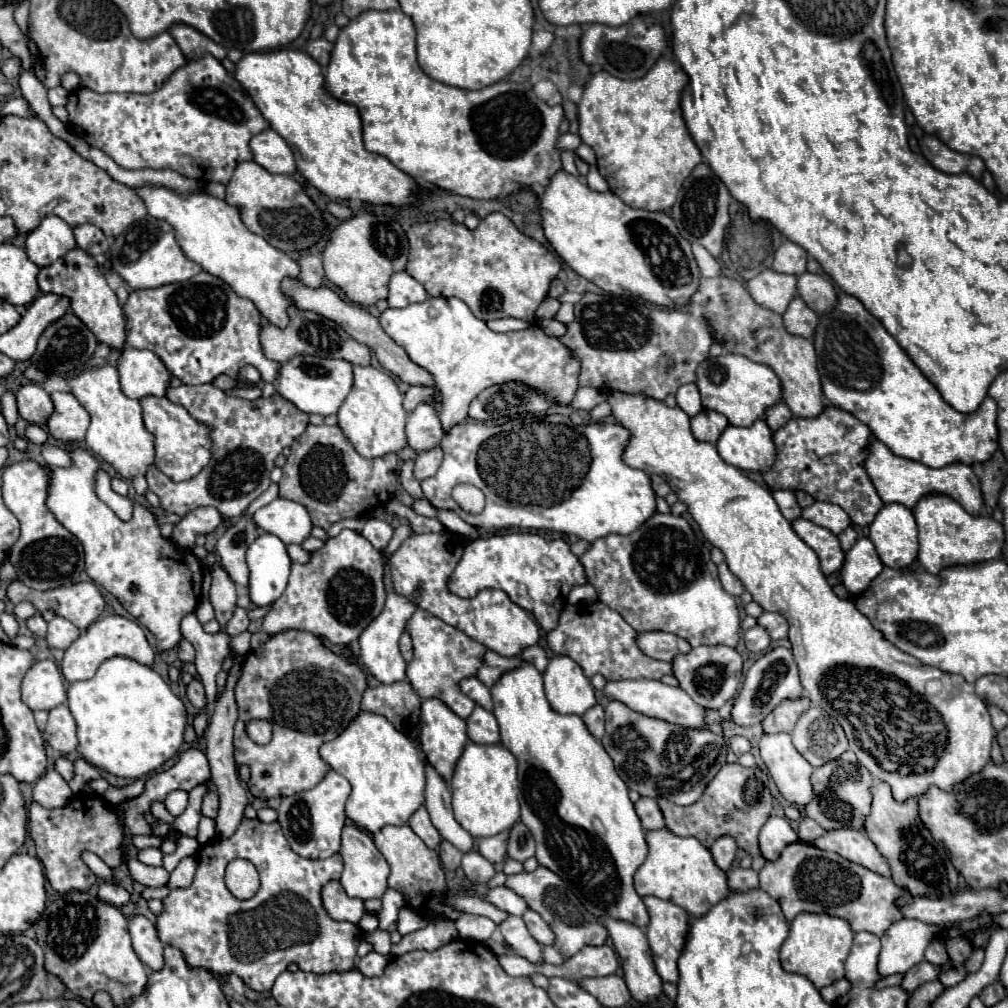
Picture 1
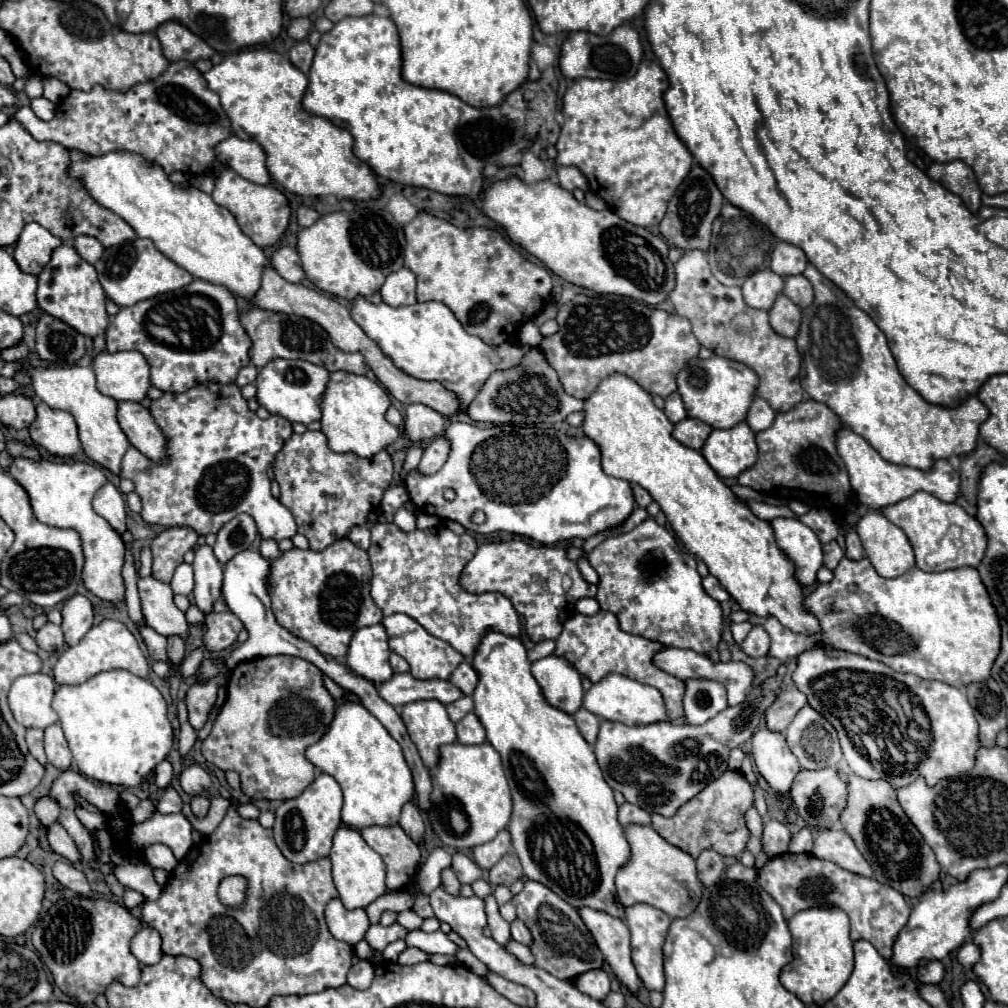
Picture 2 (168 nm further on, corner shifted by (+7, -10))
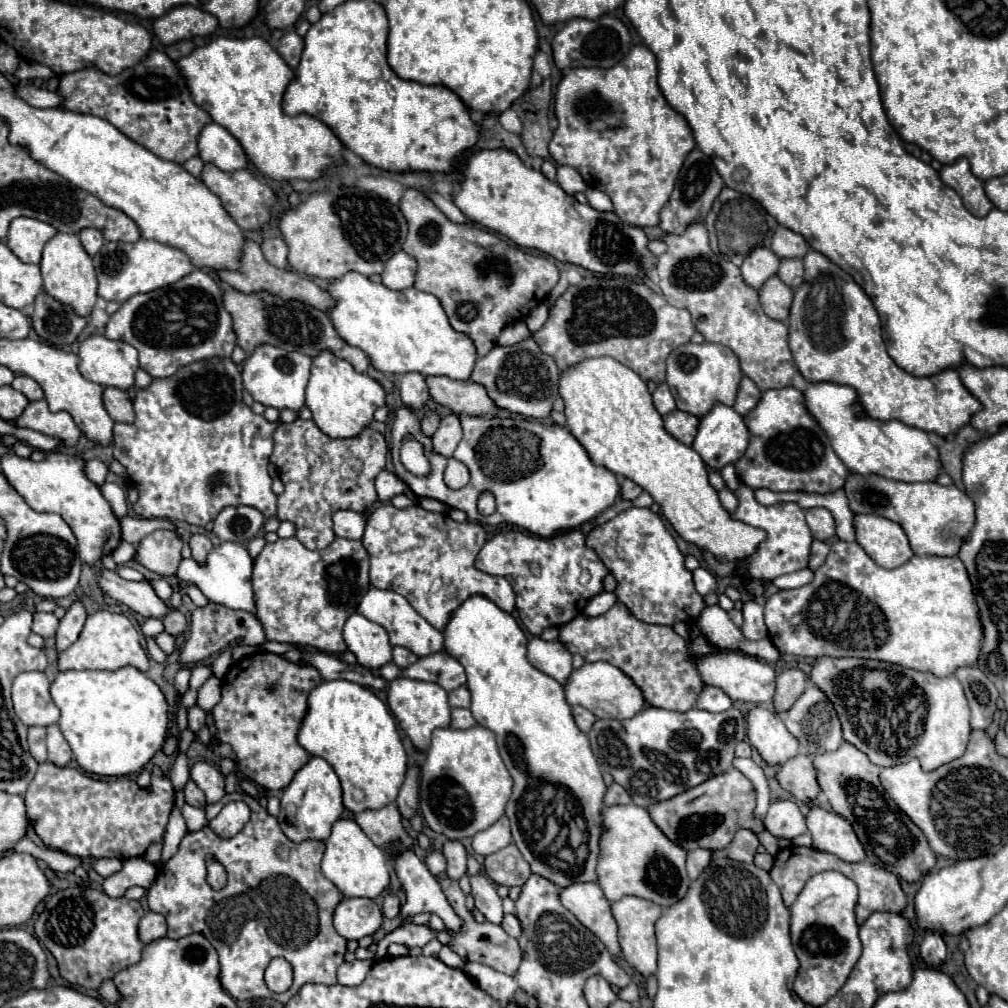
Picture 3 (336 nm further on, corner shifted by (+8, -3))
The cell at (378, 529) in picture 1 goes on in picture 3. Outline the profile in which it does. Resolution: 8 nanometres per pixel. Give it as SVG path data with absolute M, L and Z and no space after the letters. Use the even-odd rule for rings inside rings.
M337 510L333 514L333 532L339 538L359 540L365 530L365 518L353 510Z

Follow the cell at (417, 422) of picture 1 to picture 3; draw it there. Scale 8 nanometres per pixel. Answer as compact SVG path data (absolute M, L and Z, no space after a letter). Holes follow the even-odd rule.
M407 372L401 376L401 400L409 408L423 408L429 400L429 388L425 376L419 372Z

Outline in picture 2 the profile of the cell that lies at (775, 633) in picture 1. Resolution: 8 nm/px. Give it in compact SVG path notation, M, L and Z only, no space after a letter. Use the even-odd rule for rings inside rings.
M866 557L860 561L842 559L840 565L834 569L834 579L830 583L818 585L816 591L806 597L806 603L814 603L814 613L822 623L822 633L796 635L790 629L782 627L776 617L768 617L762 627L772 639L768 651L770 657L786 661L806 649L812 649L822 639L824 647L836 647L848 653L864 655L868 659L886 663L894 671L914 673L920 679L934 679L960 689L970 683L982 683L990 679L992 665L1000 653L1000 619L984 583L980 581L980 573L974 567L960 567L938 573L926 573L918 567L912 567L902 577L884 579L874 571Z

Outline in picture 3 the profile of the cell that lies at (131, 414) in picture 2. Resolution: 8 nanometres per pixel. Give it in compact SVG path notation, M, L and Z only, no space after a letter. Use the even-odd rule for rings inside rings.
M107 386L103 390L103 404L105 404L105 410L109 412L109 416L113 420L119 420L119 422L131 422L131 420L135 420L133 404L131 404L131 398L127 396L125 390Z

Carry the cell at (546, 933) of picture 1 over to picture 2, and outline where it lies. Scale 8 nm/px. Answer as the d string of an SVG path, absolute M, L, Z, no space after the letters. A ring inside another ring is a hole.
M520 919L512 921L512 939L522 943L522 945L530 945L532 943L532 935L530 935L528 927Z

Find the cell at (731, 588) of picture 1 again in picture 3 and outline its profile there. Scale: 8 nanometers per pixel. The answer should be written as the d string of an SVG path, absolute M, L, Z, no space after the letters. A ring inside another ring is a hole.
M697 568L693 572L693 584L695 584L695 590L701 596L705 596L705 594L709 594L709 592L713 592L717 588L717 580L707 568Z

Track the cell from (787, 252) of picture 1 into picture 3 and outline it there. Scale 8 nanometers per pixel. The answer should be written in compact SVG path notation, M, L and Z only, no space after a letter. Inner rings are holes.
M777 226L777 230L773 232L771 250L779 258L803 258L809 250L809 244L805 242L805 238L801 234L797 234L785 226Z

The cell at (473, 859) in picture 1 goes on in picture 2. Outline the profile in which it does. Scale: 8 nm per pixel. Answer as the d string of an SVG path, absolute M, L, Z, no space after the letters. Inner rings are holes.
M456 853L452 857L452 869L456 871L456 877L460 883L472 885L476 879L482 877L482 869L470 857L466 857L462 853Z

